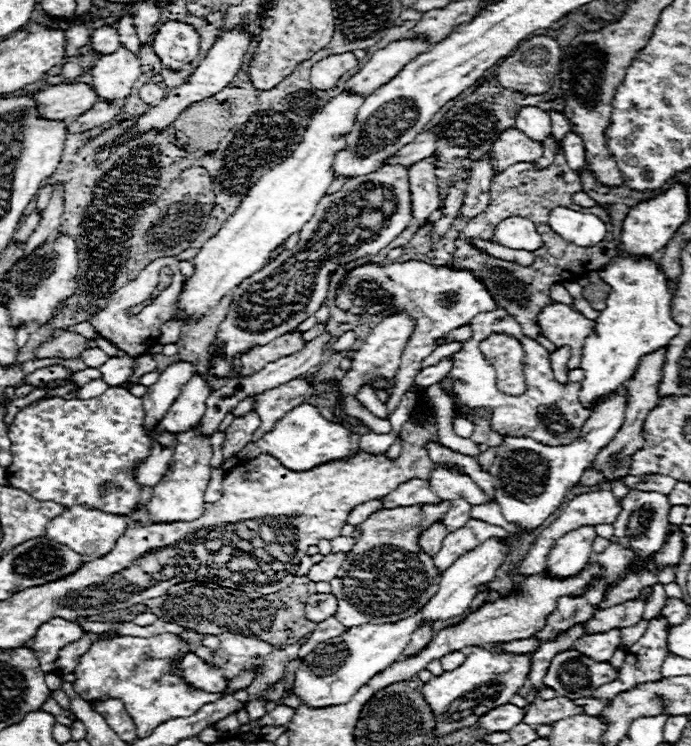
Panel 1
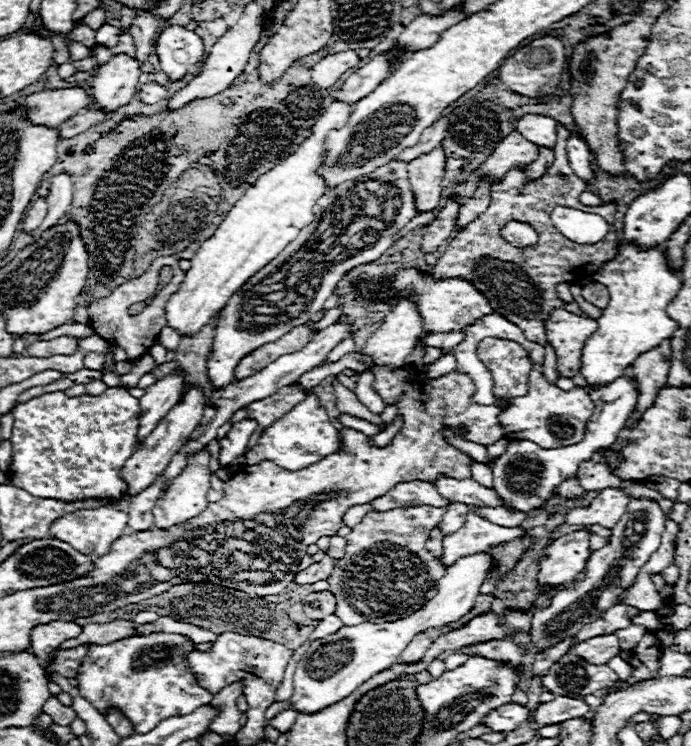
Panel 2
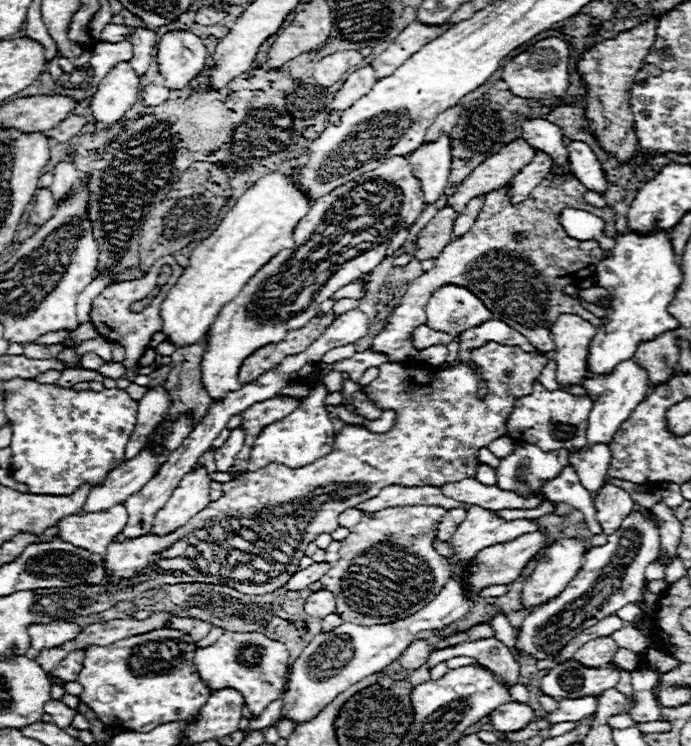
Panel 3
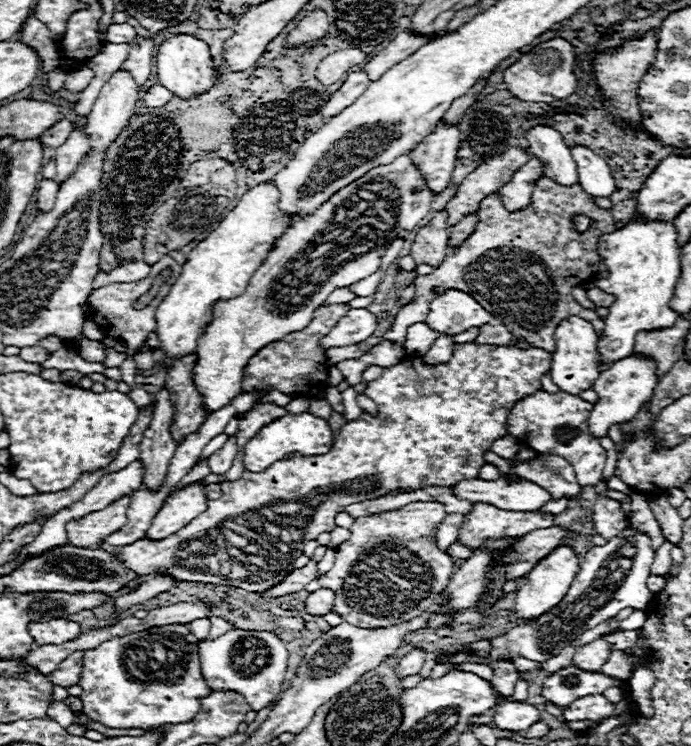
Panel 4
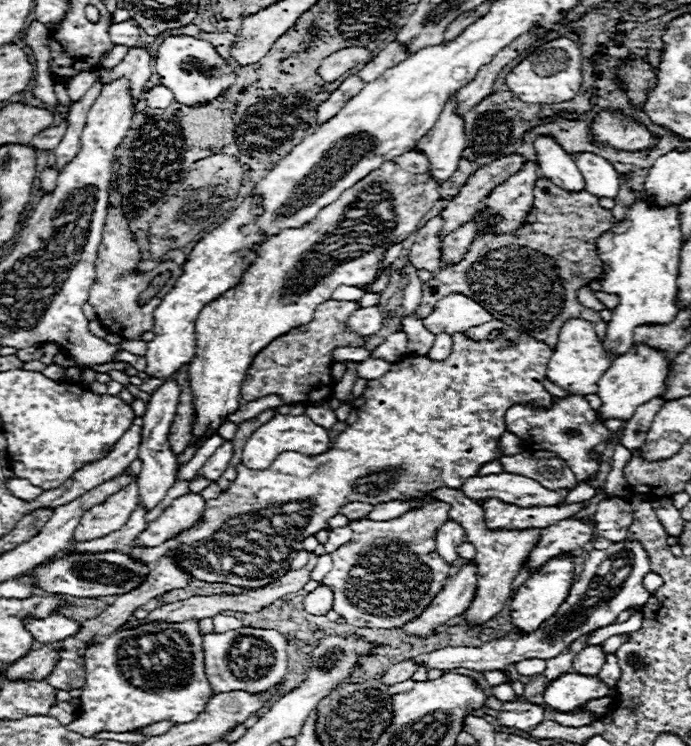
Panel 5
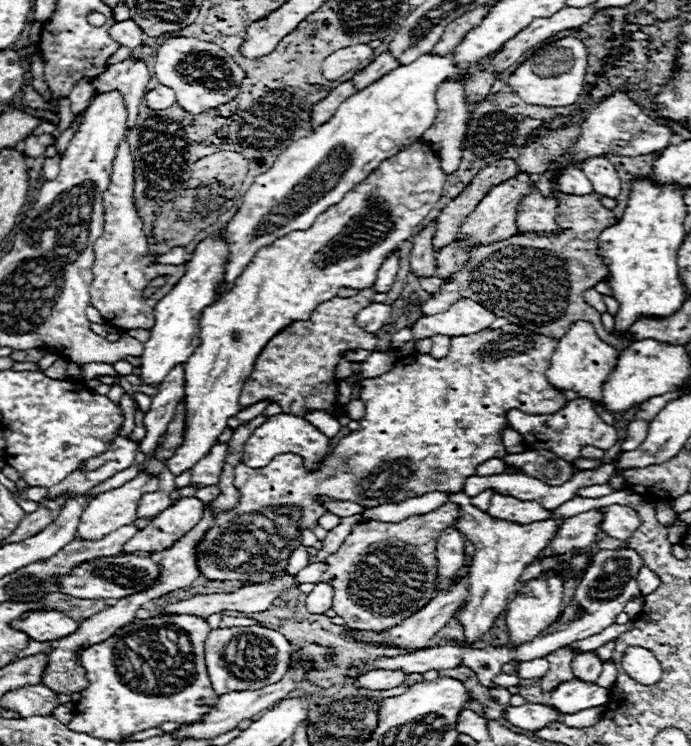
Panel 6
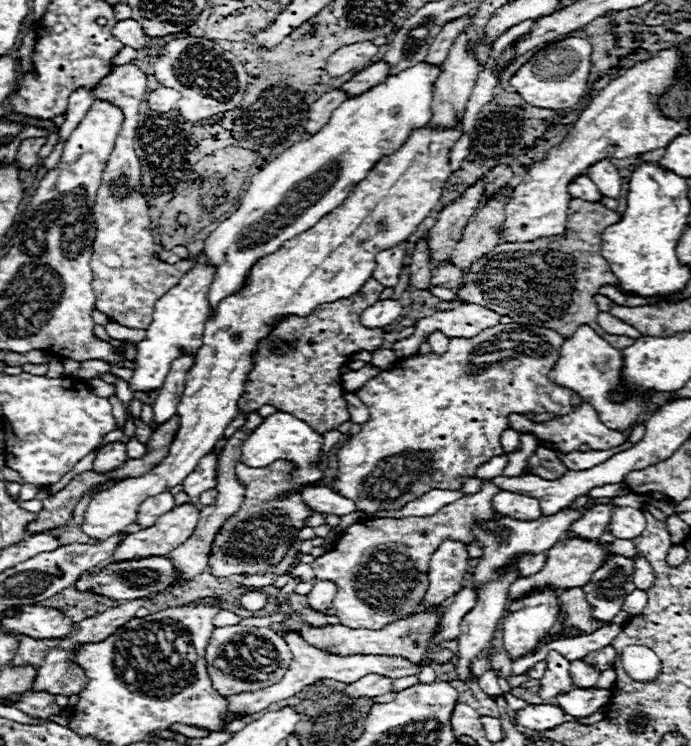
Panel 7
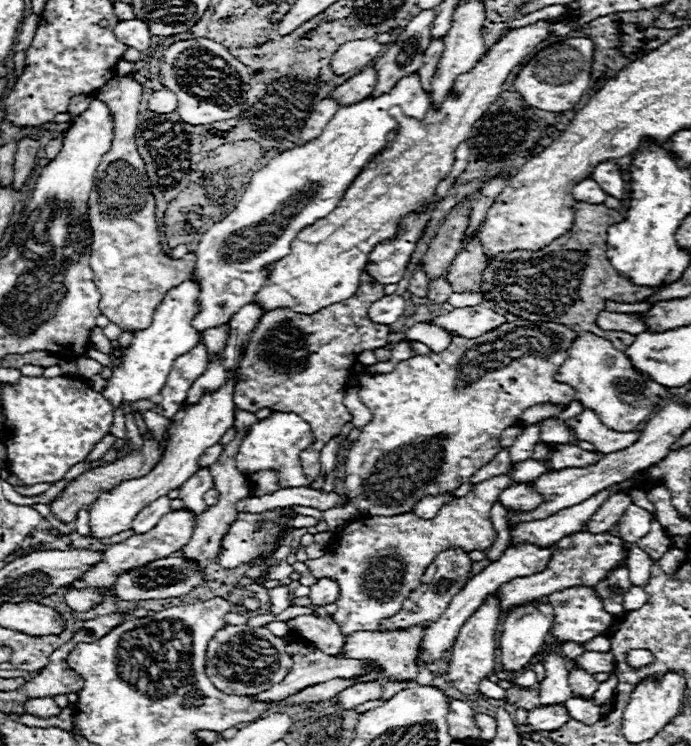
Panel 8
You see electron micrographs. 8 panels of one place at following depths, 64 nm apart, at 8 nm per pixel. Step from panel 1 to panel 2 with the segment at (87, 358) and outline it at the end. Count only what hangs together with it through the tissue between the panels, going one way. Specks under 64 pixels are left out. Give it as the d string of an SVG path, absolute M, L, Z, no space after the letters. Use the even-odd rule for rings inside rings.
M91 352L87 354L86 358L84 358L84 366L90 368L90 370L100 370L104 362L106 362L106 358L102 353L100 355L96 352Z

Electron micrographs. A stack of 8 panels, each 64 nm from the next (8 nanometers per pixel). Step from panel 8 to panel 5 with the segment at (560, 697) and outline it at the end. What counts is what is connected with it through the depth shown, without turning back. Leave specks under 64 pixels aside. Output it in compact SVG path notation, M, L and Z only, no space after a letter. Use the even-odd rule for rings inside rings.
M584 634L584 638L574 640L566 650L562 650L562 654L546 660L544 676L546 676L548 682L552 682L554 678L558 678L560 674L570 672L570 668L572 668L572 658L578 654L578 650L582 650L582 648L588 644L588 638L590 638L590 634Z

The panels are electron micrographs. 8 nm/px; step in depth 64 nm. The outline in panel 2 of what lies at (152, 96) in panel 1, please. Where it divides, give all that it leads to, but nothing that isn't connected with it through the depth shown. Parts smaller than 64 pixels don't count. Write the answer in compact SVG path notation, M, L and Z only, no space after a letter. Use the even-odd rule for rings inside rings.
M150 82L150 84L140 86L138 96L140 96L140 100L142 100L144 104L156 104L156 102L160 102L160 100L168 98L168 92L166 92L166 88L164 88L164 86L158 86L158 84Z

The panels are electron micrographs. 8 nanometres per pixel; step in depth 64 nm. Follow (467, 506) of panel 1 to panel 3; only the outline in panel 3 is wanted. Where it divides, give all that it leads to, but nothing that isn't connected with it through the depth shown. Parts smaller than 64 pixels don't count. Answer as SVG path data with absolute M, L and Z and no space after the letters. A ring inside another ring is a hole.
M452 508L448 510L444 516L442 516L442 522L438 524L438 530L436 530L436 536L446 542L452 538L452 534L456 532L456 528L464 522L466 518L466 508Z

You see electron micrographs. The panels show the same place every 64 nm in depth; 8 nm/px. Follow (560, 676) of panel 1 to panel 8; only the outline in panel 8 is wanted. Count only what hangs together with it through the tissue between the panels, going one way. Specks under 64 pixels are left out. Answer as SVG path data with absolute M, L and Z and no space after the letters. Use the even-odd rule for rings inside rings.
M572 696L566 702L562 702L562 706L566 706L568 714L584 724L594 724L602 718L602 706L594 704L594 696L590 698L582 698L582 696Z

